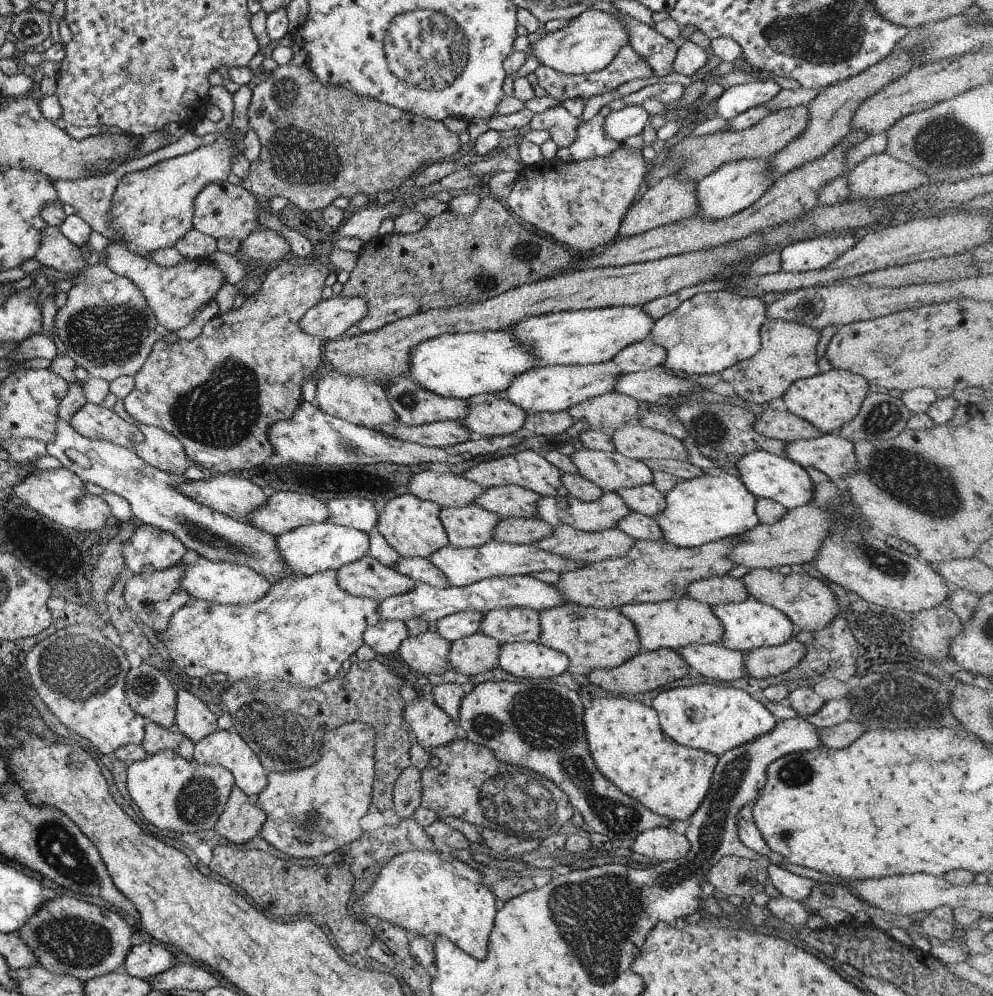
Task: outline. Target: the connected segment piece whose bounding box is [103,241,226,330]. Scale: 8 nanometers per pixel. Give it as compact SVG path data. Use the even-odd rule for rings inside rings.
M110 241L106 246L105 265L119 275L128 277L144 293L149 307L154 311L159 324L170 330L186 326L193 314L204 304L214 300L216 292L226 283L222 272L215 267L209 258L189 261L166 268L154 261L130 252L124 245Z

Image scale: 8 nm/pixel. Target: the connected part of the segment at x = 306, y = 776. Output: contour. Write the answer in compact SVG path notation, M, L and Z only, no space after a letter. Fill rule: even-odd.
M353 720L323 734L322 754L314 765L268 773L268 784L255 803L267 816L259 836L294 858L324 856L363 836L360 820L372 802L376 740L372 725ZM302 846L310 854L296 854L304 852Z

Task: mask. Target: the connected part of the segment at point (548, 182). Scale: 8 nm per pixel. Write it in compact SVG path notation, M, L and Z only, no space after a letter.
M624 145L607 157L596 157L587 161L562 162L556 158L546 159L535 165L526 166L518 174L516 183L506 197L510 211L520 216L524 222L553 236L559 243L569 244L573 251L581 250L584 254L593 253L595 248L610 242L619 232L622 219L634 202L634 196L644 182L648 172L648 161L642 153Z

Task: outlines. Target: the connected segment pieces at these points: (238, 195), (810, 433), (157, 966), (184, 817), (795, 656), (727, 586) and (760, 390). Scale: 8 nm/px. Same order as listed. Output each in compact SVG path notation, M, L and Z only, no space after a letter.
M229 181L206 185L195 198L193 228L217 238L238 239L243 241L250 233L262 228L258 223L258 209L264 208L253 195L240 185Z
M767 409L755 422L755 429L771 439L791 443L800 439L813 439L821 430L811 422L792 414L790 411Z
M143 943L131 946L124 959L123 968L130 976L147 980L166 972L174 964L177 964L177 961L164 946L158 946L157 943Z
M170 749L161 750L128 767L128 794L144 818L156 828L180 834L214 829L234 786L234 775L222 765L200 765L195 760L187 761Z
M796 637L775 647L760 647L745 654L747 674L757 679L775 677L792 670L806 656L807 648Z
M726 574L694 581L688 586L686 596L713 607L745 601L750 594L742 578Z
M767 319L760 329L761 347L752 358L737 362L724 369L722 380L730 382L738 396L756 404L780 398L794 381L819 373L816 346L821 339L821 330L784 319Z

